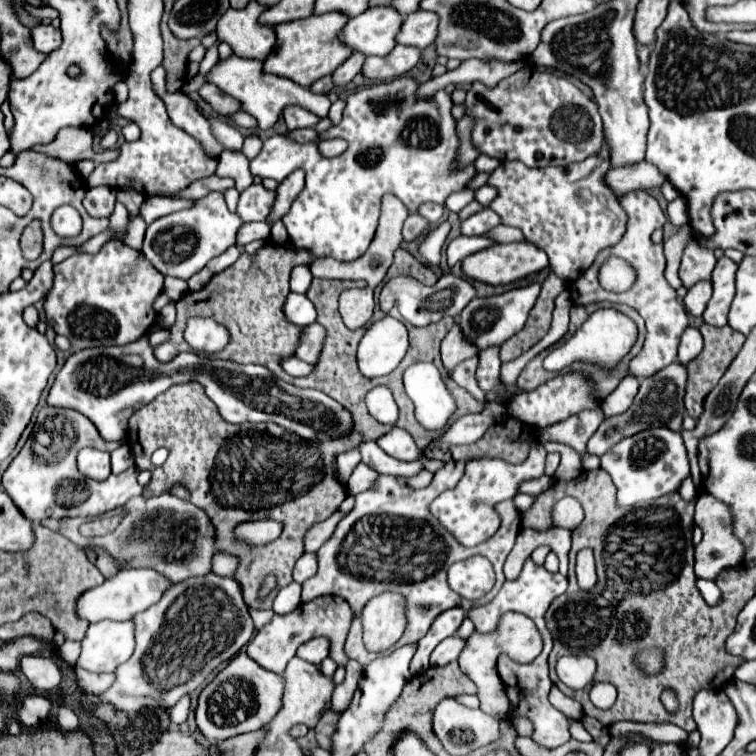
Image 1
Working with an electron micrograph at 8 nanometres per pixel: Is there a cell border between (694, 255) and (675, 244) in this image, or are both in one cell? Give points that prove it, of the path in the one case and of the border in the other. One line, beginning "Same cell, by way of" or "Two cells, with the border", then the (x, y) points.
Two cells, with the border (682, 286), (681, 279), (679, 279), (678, 274), (680, 262), (685, 247), (688, 245), (688, 242), (690, 240), (695, 239)

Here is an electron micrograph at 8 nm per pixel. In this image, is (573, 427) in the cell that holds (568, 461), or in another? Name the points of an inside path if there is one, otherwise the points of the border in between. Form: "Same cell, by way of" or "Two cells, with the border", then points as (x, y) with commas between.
Two cells, with the border (543, 444), (559, 443), (561, 445), (567, 445), (572, 447), (579, 454), (580, 465), (584, 470)

